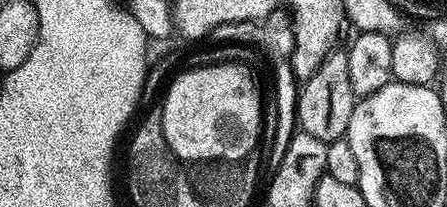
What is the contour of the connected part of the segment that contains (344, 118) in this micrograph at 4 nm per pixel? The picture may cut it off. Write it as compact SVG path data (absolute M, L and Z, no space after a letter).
M334 48L322 60L322 64L318 64L318 72L314 72L314 76L303 79L302 85L299 87L296 106L299 129L303 133L327 143L345 137L348 133L350 116L354 112L357 101L358 96L354 92L354 88L350 88L348 51L344 48Z

